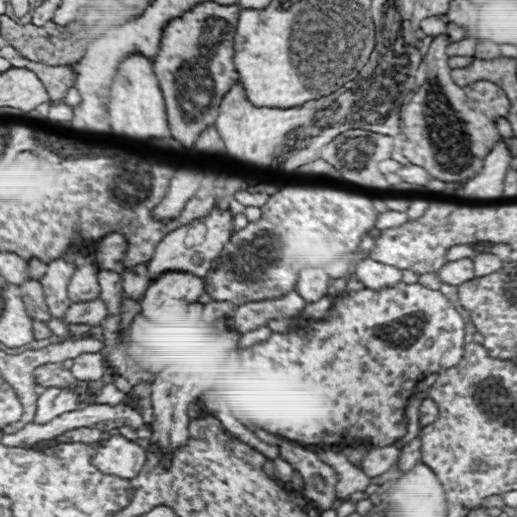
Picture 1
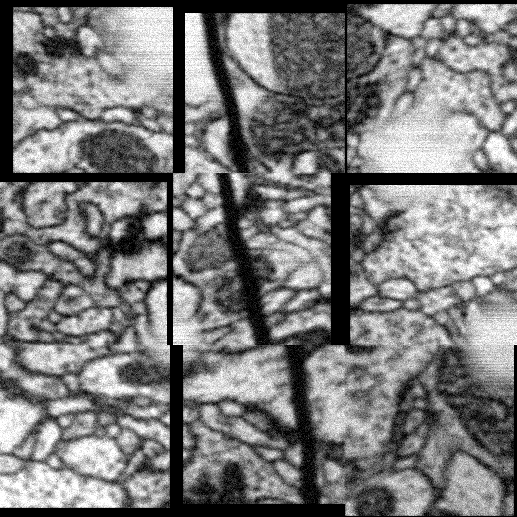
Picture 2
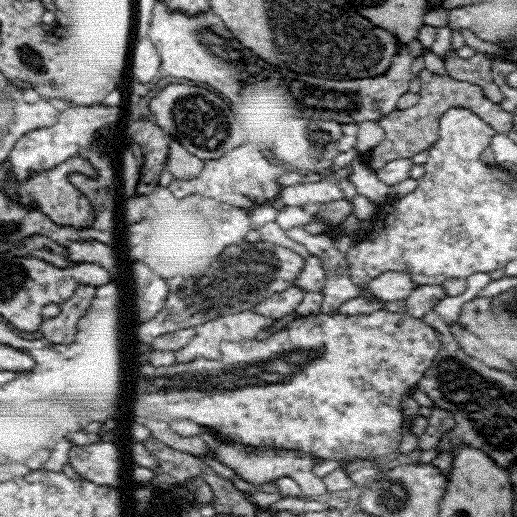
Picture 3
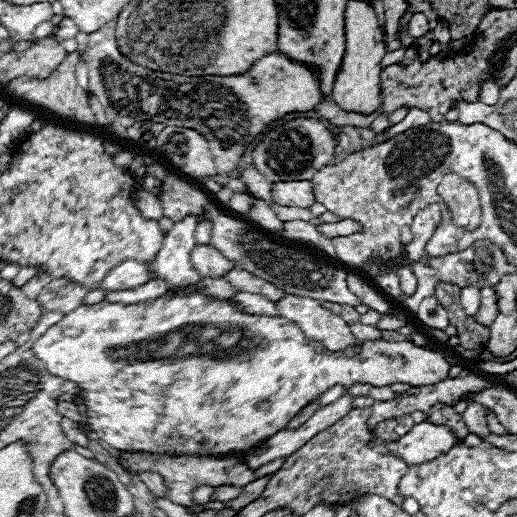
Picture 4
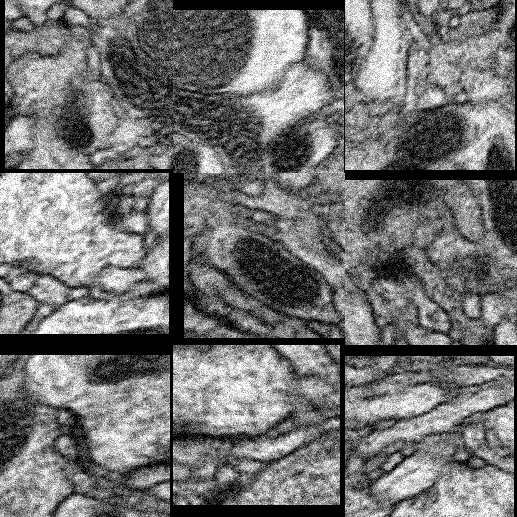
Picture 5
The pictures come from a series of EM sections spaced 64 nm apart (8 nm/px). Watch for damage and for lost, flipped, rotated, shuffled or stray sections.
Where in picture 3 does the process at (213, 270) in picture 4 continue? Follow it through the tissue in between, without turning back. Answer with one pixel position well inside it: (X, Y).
(312, 280)

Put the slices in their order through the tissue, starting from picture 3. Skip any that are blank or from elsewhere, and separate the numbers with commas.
3, 2, 4, 5, 1

